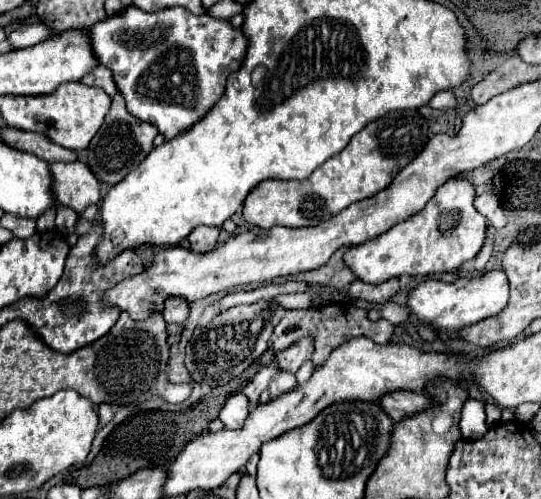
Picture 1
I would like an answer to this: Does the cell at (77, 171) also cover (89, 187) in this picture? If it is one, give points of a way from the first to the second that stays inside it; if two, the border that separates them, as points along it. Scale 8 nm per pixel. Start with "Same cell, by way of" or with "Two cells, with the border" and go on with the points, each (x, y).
Same cell, by way of (93, 185)

